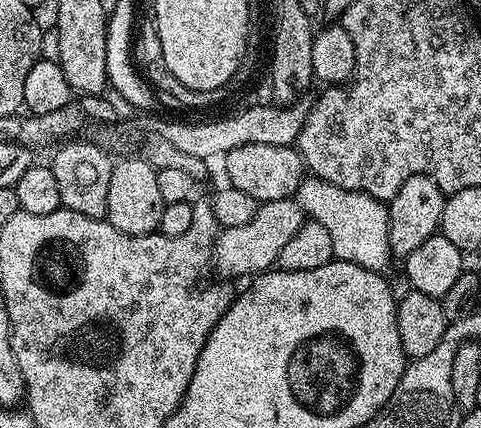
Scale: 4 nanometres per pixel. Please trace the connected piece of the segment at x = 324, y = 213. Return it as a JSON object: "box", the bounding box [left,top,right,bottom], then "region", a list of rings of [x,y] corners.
{"box":[295,176,391,272],"region":[[[306,176],[301,181],[301,187],[297,189],[295,200],[312,221],[323,224],[323,228],[327,228],[327,233],[331,235],[331,248],[336,261],[359,264],[368,270],[385,272],[389,262],[391,263],[389,212],[386,203],[380,202],[378,198],[373,198],[369,194],[361,194],[358,190],[344,190],[335,184],[324,182],[319,176]]]}

